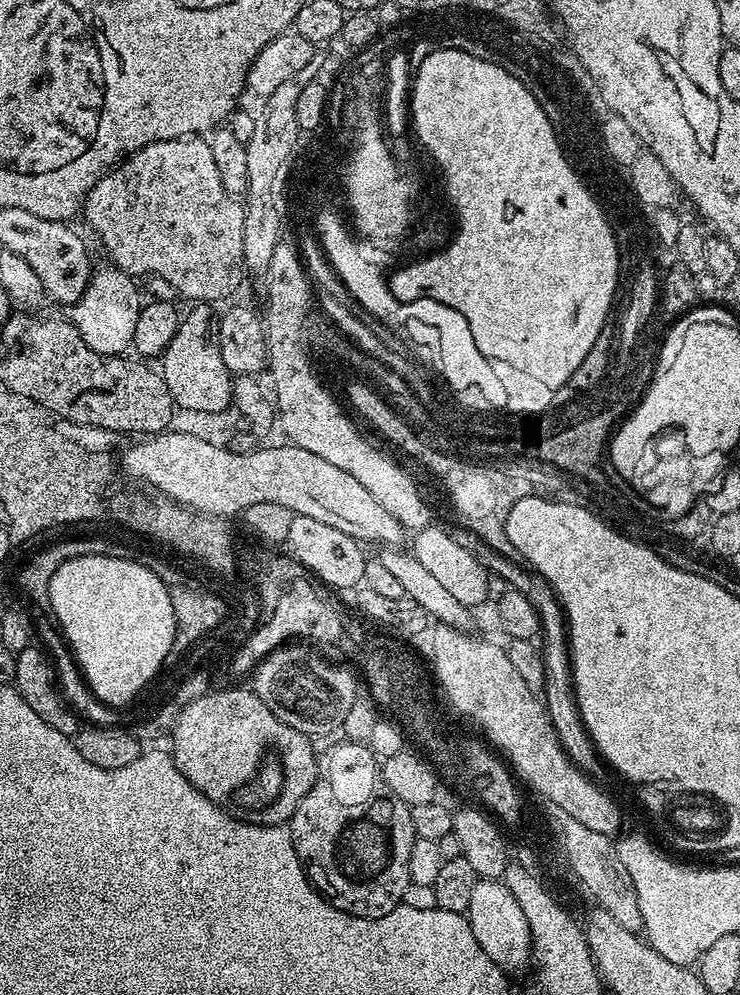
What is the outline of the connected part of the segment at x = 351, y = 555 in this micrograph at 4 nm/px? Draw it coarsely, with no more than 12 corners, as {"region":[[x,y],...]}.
{"region":[[295,515],[286,548],[335,590],[364,579],[366,548]]}

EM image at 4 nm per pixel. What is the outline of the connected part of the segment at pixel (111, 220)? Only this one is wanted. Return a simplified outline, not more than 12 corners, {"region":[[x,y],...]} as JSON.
{"region":[[204,138],[133,152],[82,217],[115,267],[217,302],[244,214]]}

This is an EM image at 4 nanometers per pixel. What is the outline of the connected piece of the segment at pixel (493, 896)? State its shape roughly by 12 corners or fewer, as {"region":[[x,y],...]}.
{"region":[[477,879],[466,919],[474,942],[513,974],[532,955],[518,898]]}

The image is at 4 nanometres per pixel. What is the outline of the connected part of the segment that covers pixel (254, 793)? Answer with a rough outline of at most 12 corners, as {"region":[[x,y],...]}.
{"region":[[251,687],[185,704],[170,755],[210,802],[282,824],[313,741]]}

